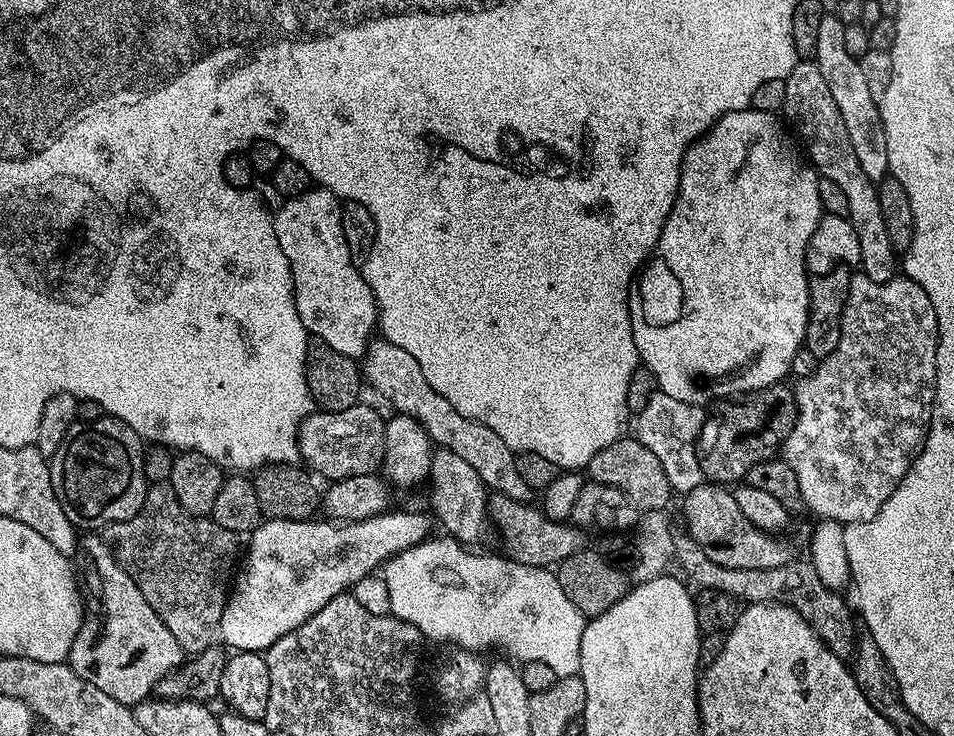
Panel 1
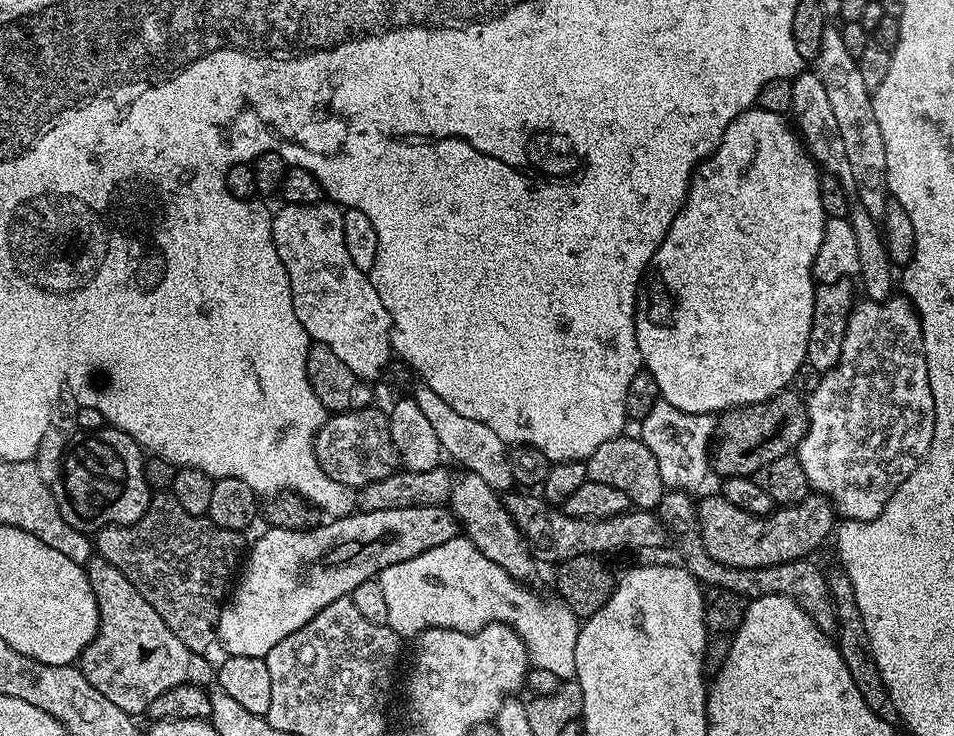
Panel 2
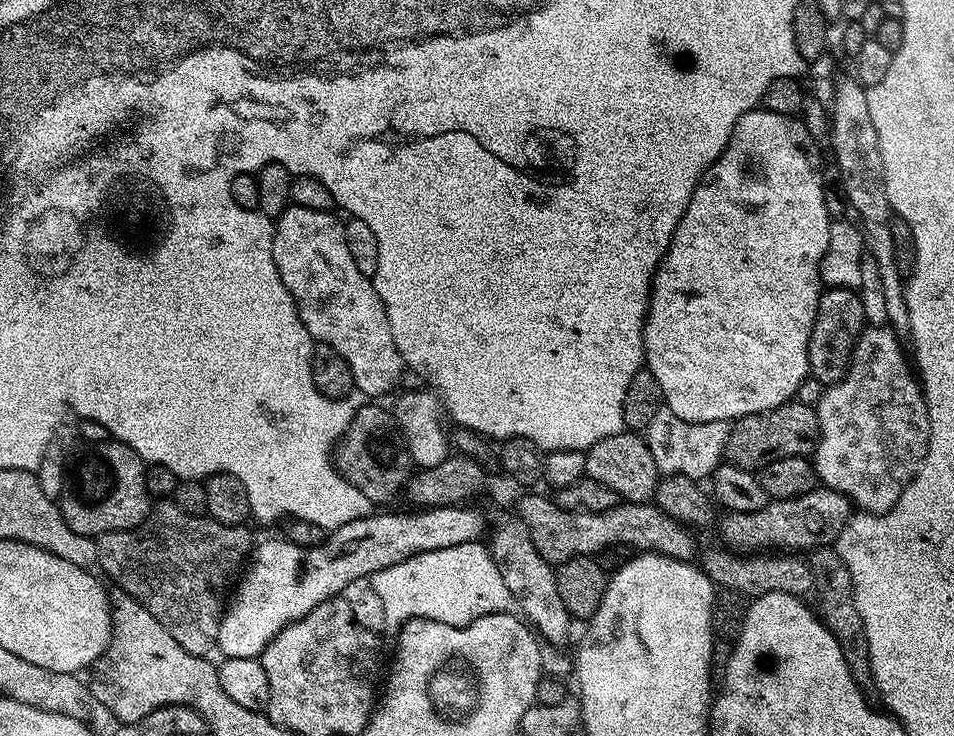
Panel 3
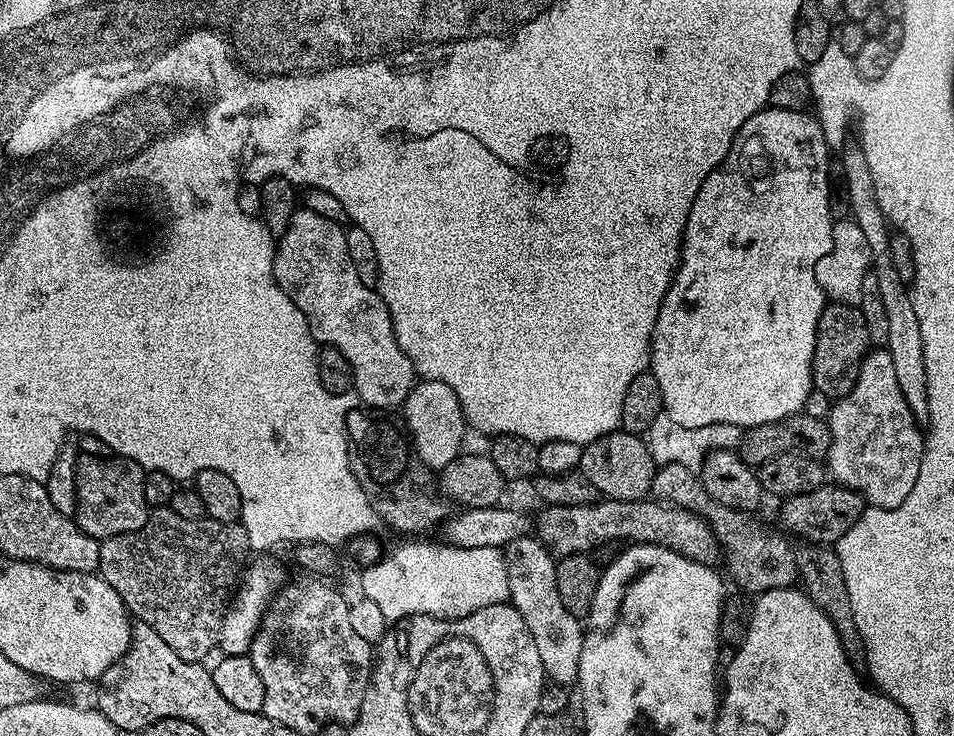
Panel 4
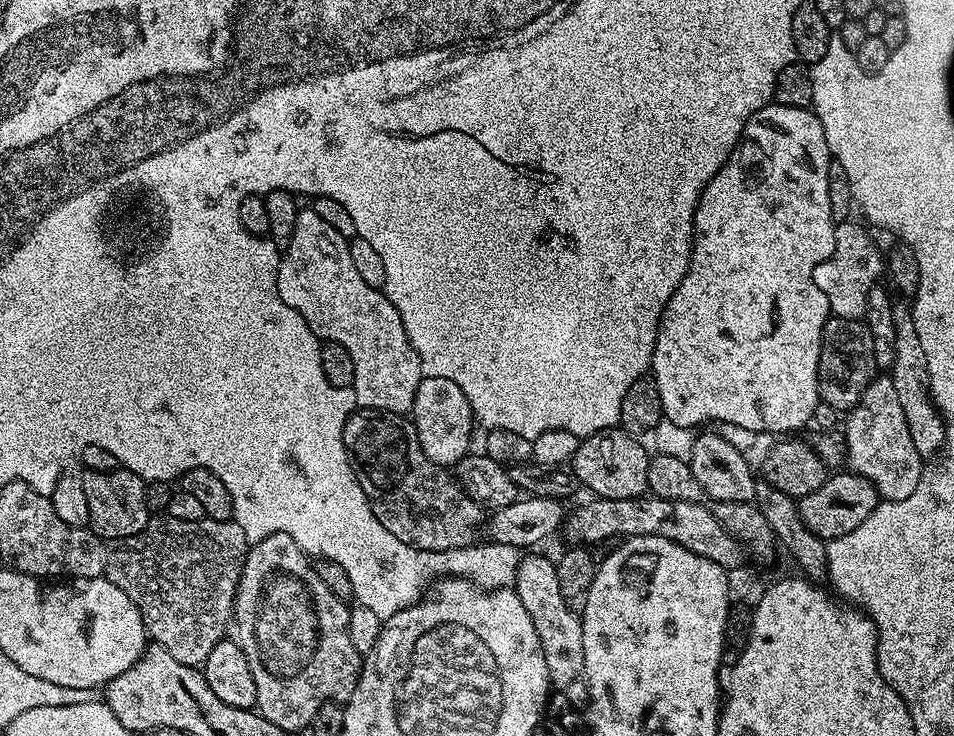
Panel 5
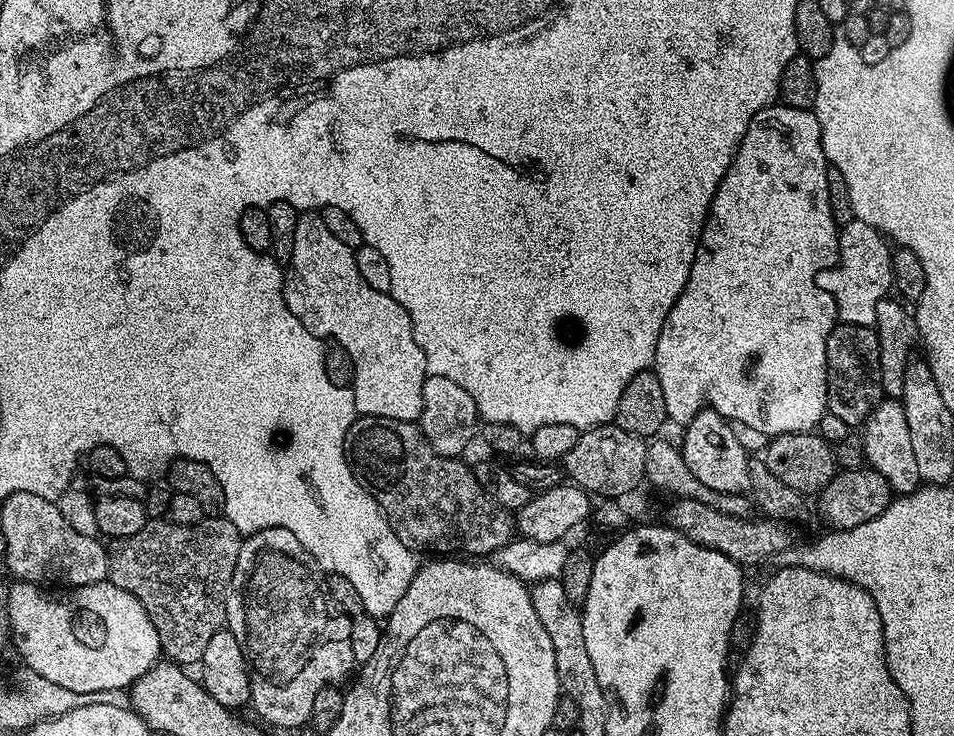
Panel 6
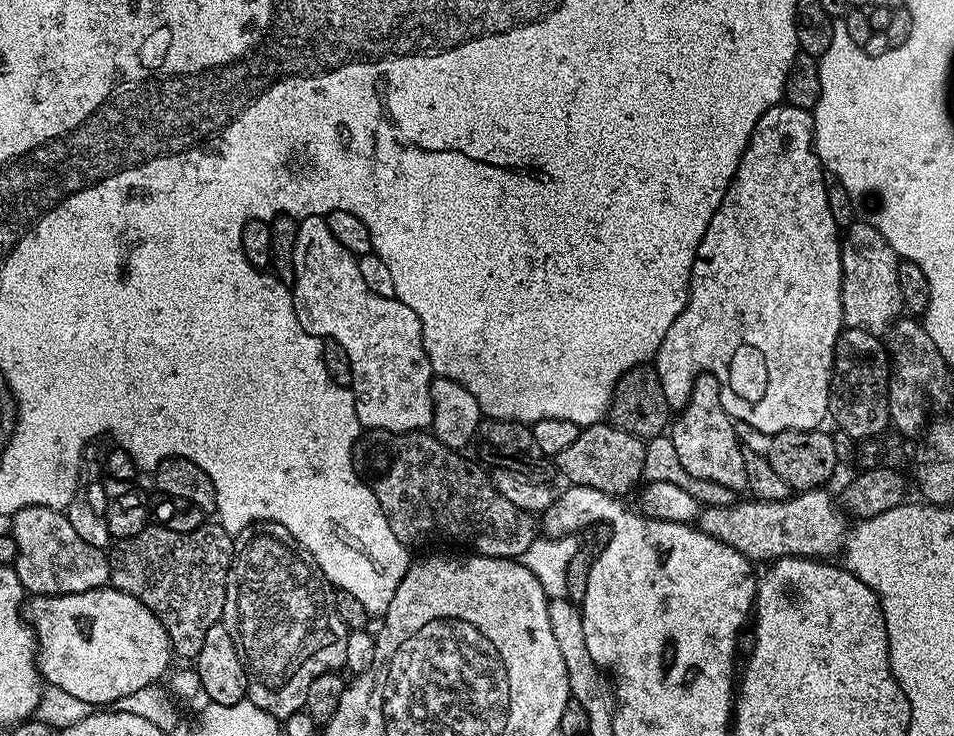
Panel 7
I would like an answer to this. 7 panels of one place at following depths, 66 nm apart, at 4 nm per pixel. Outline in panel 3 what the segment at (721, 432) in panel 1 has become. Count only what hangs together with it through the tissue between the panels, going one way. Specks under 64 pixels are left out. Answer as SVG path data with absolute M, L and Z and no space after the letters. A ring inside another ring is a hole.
M793 398L769 412L744 416L731 425L728 444L724 448L727 463L756 472L778 458L811 457L820 440L820 423L815 407Z

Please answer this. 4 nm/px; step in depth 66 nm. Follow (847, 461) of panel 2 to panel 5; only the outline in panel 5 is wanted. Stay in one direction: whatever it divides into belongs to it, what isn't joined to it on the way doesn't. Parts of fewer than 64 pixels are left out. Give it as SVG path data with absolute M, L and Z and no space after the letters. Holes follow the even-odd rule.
M877 375L866 386L862 398L847 413L848 420L842 425L846 450L848 451L847 467L856 472L862 478L869 480L878 490L881 501L901 500L907 498L918 486L918 478L922 478L926 467L925 461L914 450L914 442L910 439L910 430L906 427L906 414L902 414L898 394L894 390L894 382L891 375Z

